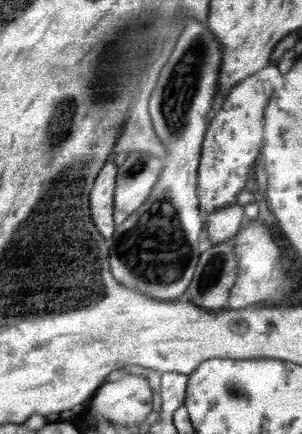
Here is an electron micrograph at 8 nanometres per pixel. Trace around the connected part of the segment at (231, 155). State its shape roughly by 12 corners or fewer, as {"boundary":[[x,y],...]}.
{"boundary":[[267,65],[210,116],[197,171],[202,221],[234,205],[282,81]]}

